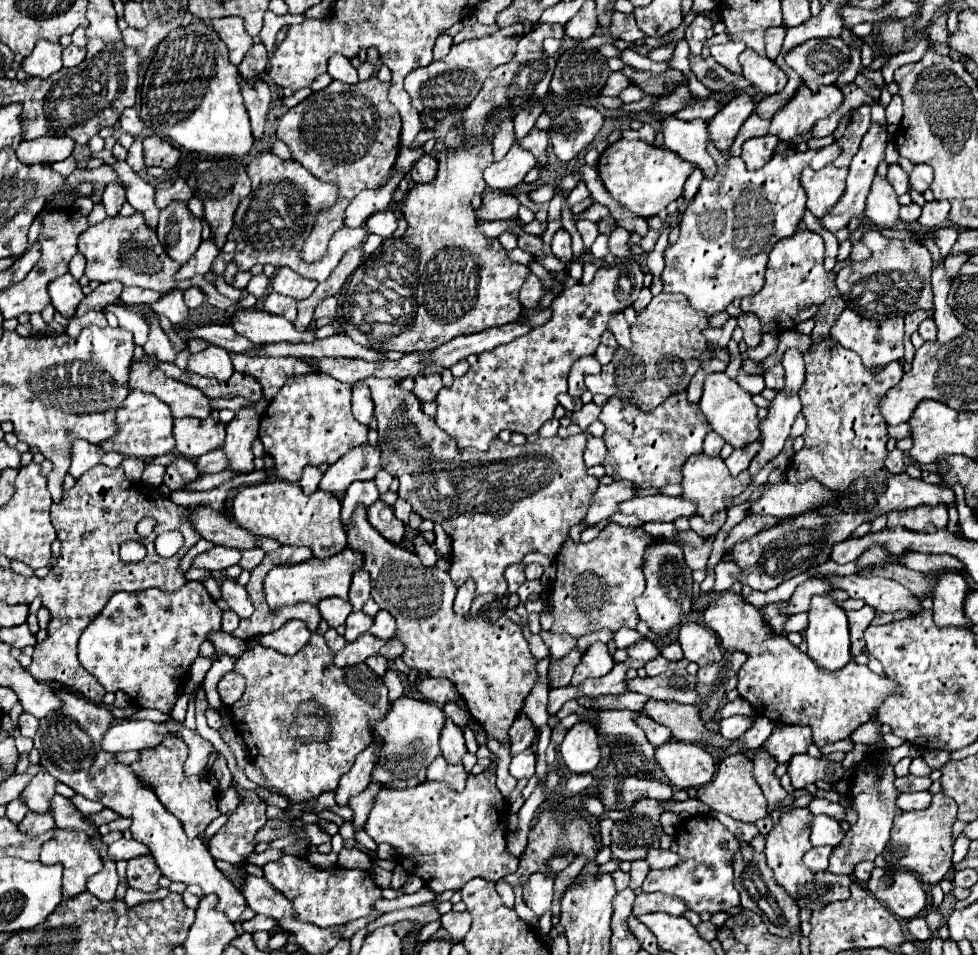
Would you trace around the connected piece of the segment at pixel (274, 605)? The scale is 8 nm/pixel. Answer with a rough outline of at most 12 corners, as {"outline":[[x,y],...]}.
{"outline":[[349,546],[323,560],[275,566],[269,610],[347,600],[363,556]]}

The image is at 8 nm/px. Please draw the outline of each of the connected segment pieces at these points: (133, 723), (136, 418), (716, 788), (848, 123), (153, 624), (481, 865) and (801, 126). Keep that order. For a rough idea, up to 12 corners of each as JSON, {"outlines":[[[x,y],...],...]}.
{"outlines":[[[149,720],[111,726],[101,750],[157,746],[167,728]],[[131,390],[105,452],[145,460],[175,450],[171,408]],[[745,754],[723,758],[697,788],[711,810],[743,822],[767,816]],[[853,108],[833,132],[835,166],[849,166],[871,126],[871,108]],[[201,582],[117,592],[81,634],[107,692],[169,714],[223,612]],[[495,776],[383,788],[365,832],[435,894],[497,882],[507,804]],[[835,84],[811,94],[799,86],[771,118],[769,134],[783,142],[811,132],[831,116],[843,94]]]}

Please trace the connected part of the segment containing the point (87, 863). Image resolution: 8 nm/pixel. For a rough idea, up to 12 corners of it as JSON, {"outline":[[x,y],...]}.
{"outline":[[55,828],[43,864],[63,864],[63,894],[75,898],[103,868],[87,832]]}

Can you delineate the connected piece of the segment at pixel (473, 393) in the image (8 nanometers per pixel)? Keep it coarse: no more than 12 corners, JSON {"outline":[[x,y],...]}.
{"outline":[[635,260],[437,394],[459,448],[537,434],[581,356],[643,288]]}

